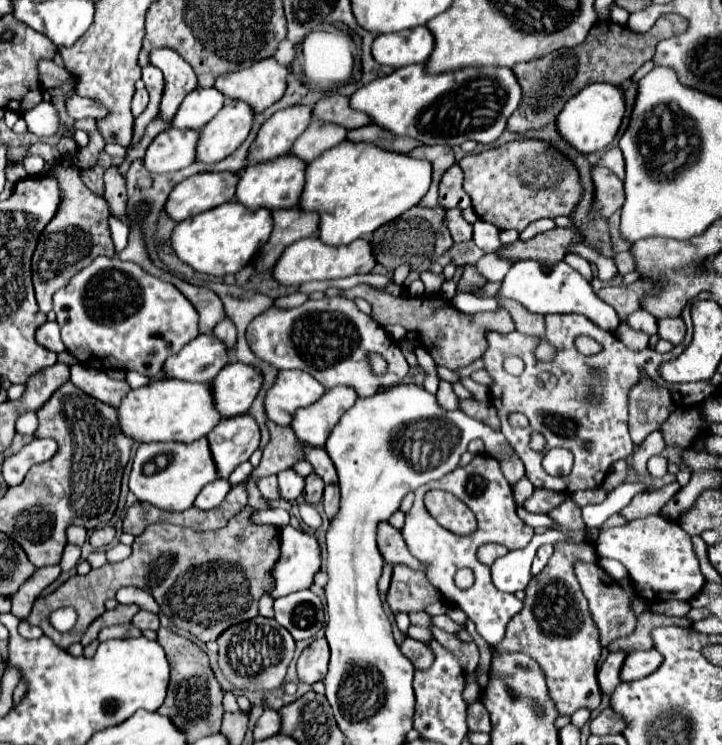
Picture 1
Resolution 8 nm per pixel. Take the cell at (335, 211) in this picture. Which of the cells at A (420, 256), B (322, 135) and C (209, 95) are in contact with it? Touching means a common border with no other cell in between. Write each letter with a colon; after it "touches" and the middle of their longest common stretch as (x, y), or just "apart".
A: touches (391, 220)
B: touches (325, 151)
C: apart

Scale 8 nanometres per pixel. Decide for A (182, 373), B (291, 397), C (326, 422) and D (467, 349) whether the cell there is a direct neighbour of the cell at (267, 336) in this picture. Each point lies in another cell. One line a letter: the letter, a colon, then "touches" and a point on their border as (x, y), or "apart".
A: apart
B: touches (308, 373)
C: touches (346, 387)
D: touches (375, 321)

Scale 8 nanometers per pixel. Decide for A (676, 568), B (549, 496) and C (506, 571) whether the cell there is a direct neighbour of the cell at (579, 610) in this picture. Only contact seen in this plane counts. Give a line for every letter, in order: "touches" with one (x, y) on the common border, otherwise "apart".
A: touches (595, 550)
B: touches (557, 506)
C: touches (564, 533)

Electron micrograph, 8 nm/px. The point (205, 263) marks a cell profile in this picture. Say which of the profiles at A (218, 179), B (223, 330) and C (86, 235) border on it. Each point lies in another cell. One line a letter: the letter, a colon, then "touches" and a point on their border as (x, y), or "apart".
A: touches (206, 210)
B: apart
C: apart

